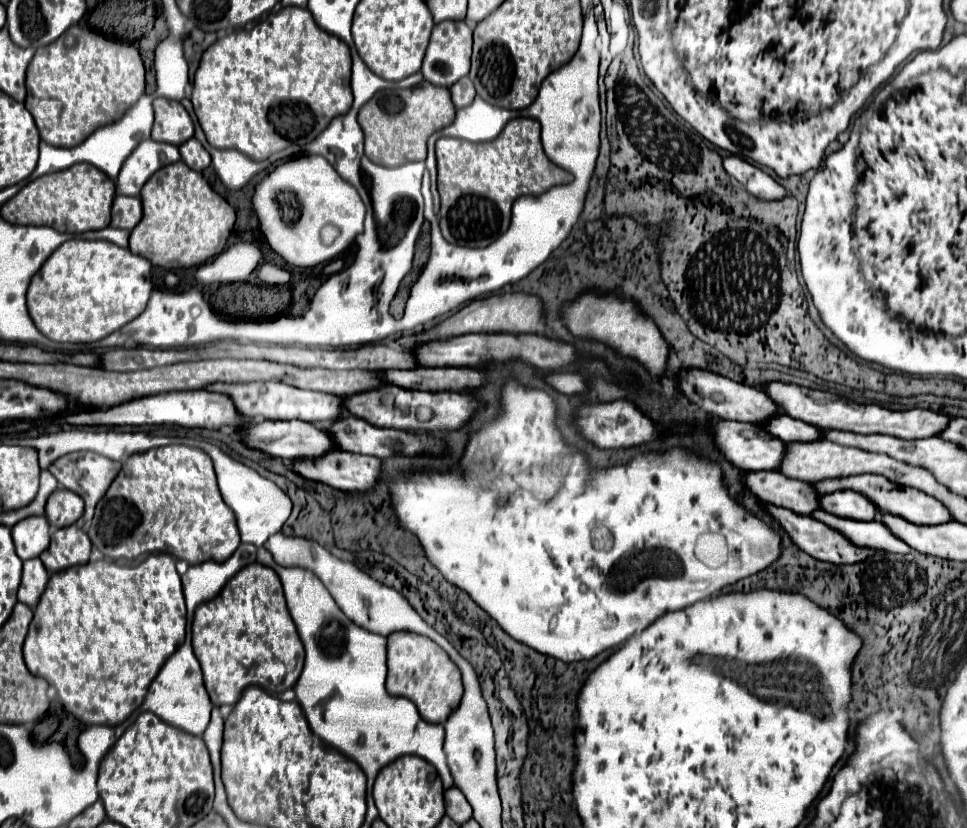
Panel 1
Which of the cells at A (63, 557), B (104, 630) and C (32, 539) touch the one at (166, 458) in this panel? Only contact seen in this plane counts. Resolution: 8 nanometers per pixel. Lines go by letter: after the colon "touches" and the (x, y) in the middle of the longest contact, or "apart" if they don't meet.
A: touches (89, 538)
B: touches (160, 552)
C: apart

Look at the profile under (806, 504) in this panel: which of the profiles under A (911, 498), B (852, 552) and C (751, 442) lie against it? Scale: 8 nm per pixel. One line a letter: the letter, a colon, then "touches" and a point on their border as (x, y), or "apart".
A: touches (816, 489)
B: touches (786, 508)
C: touches (763, 470)

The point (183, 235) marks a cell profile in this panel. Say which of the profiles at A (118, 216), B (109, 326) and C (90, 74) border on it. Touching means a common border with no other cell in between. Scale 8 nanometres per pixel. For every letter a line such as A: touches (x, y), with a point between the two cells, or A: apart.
A: touches (142, 212)
B: touches (141, 255)
C: apart

